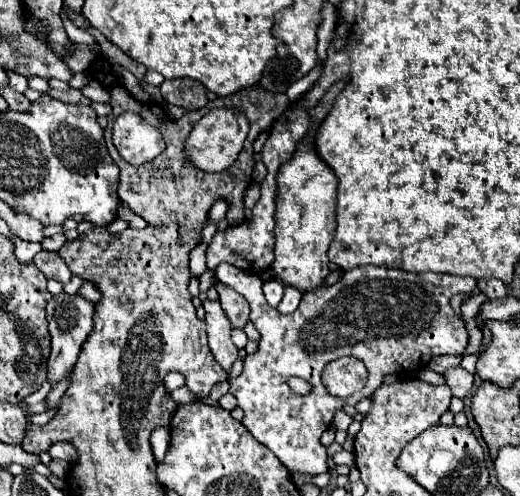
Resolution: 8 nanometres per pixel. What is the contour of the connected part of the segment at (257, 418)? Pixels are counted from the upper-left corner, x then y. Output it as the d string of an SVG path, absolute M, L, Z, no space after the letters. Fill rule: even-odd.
M220 264L216 268L216 278L248 300L250 310L252 310L250 320L262 336L258 344L258 352L252 356L246 356L242 374L230 380L230 392L236 396L238 406L244 410L242 424L260 444L264 444L276 454L276 458L288 468L290 474L316 476L316 474L328 472L326 448L320 444L320 436L332 424L334 412L338 408L342 408L344 404L354 406L358 400L370 396L382 384L386 374L418 372L426 368L434 356L442 356L442 354L462 356L468 344L466 328L462 320L456 318L454 310L450 308L452 294L458 294L458 292L470 294L476 288L476 280L468 276L448 276L448 274L434 274L434 272L414 274L414 272L404 272L404 270L388 270L380 266L358 266L354 270L344 272L336 284L318 288L314 292L306 292L298 310L288 316L282 316L276 308L268 306L260 288L260 278L256 274L238 270L230 264ZM342 356L354 356L362 360L368 368L366 386L348 398L338 398L338 396L328 394L328 390L324 388L320 380L324 366ZM290 376L308 380L314 386L312 394L298 396L290 392L286 384Z

